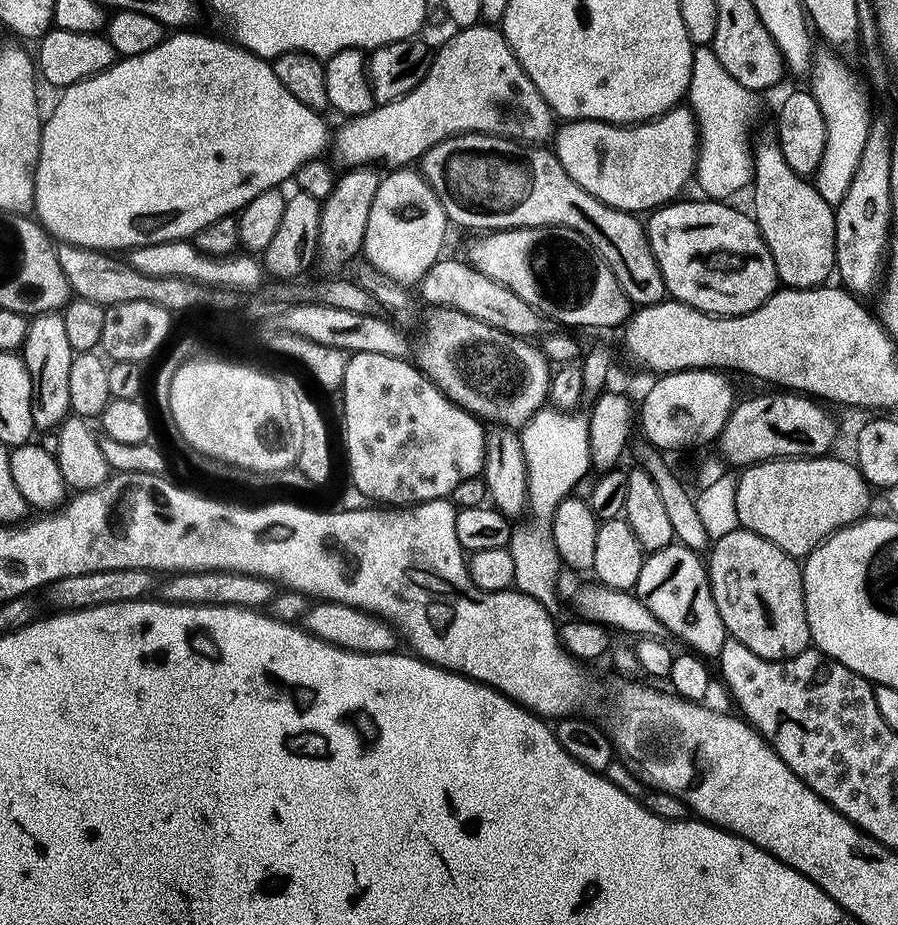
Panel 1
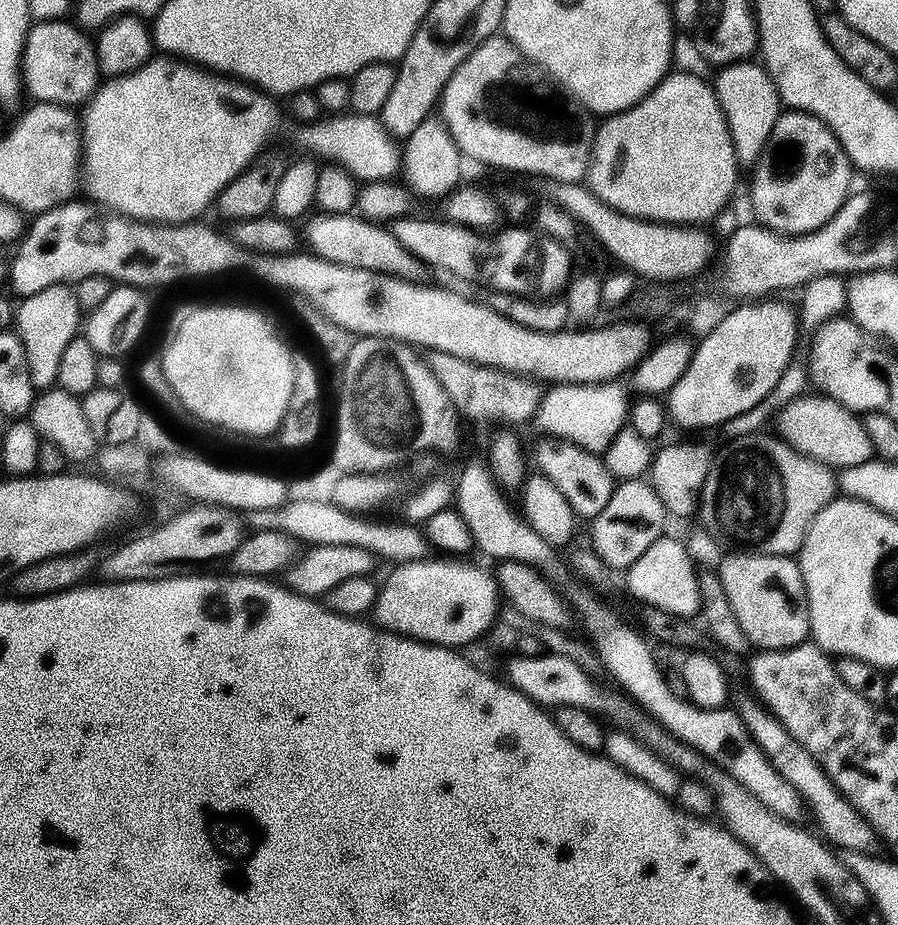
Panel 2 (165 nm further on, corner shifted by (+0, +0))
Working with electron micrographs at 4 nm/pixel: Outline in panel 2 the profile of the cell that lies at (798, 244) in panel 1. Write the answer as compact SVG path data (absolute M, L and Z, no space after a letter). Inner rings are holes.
M752 63L725 64L714 76L714 91L720 99L720 109L724 111L732 139L736 141L737 161L747 166L755 165L760 159L782 111L782 101L770 74L763 63Z

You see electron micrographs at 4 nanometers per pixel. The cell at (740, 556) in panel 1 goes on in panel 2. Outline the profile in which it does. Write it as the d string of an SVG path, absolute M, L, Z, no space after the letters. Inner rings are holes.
M736 550L733 556L725 555L718 567L726 598L734 612L738 625L741 626L749 645L760 650L769 648L792 648L809 639L808 595L804 589L804 579L800 573L799 563L792 556L768 556L764 552Z

